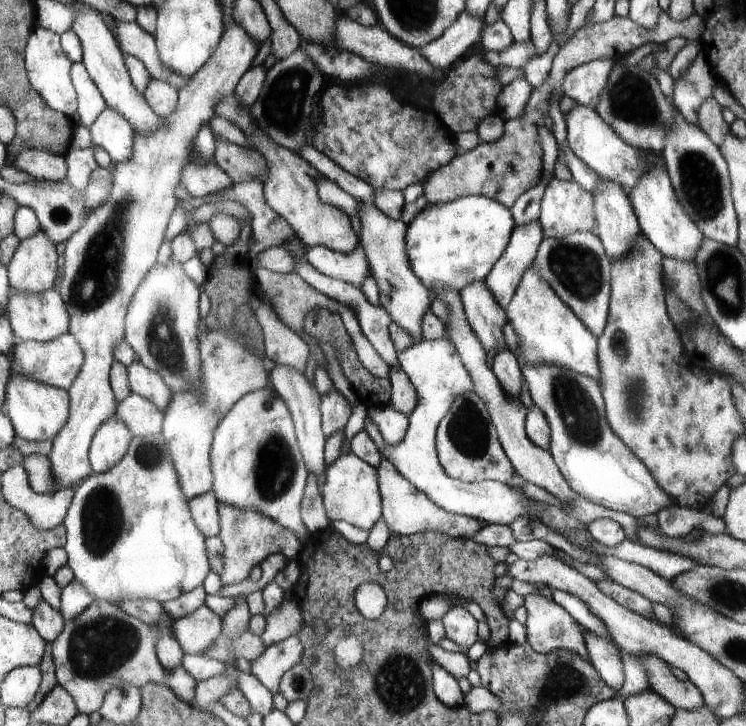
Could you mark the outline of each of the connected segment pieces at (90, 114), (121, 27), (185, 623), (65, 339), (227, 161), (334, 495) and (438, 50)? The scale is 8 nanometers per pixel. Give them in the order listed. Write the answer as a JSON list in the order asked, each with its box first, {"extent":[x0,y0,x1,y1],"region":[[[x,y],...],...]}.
[{"extent":[72,63,108,130],"region":[[[73,63],[72,76],[79,94],[80,123],[91,130],[108,108],[107,100],[86,63]]]},{"extent":[113,18,189,90],"region":[[[114,18],[113,30],[119,40],[119,49],[143,62],[152,79],[166,81],[176,90],[184,86],[189,79],[171,73],[164,68],[159,59],[155,36],[148,34],[136,20],[124,22]]]},{"extent":[171,605,223,655],"region":[[[206,605],[190,614],[174,619],[171,624],[174,638],[184,655],[202,655],[222,631],[223,619]]]},{"extent":[13,332,87,391],"region":[[[72,332],[66,333],[52,342],[19,340],[13,358],[14,375],[28,375],[37,381],[69,391],[87,362],[87,354],[80,344],[79,338],[76,338]]]},{"extent":[214,140,268,184],"region":[[[215,140],[214,162],[233,180],[245,183],[260,179],[265,184],[268,165],[258,150]]]},{"extent":[321,451,383,530],"region":[[[352,451],[342,453],[325,470],[325,484],[321,490],[326,516],[332,521],[346,521],[351,525],[370,530],[383,518],[383,497],[379,489],[379,473]]]},{"extent":[420,8,485,70],"region":[[[465,8],[459,14],[458,20],[444,32],[442,37],[426,45],[420,52],[434,69],[444,70],[448,66],[454,66],[456,60],[462,58],[462,54],[470,46],[481,40],[485,26],[482,17],[469,13]]]}]

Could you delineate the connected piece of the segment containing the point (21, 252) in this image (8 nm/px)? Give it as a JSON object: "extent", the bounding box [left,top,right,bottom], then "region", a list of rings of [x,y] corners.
{"extent":[9,229,61,293],"region":[[[44,229],[23,240],[9,264],[11,285],[27,293],[52,290],[60,276],[61,255],[56,245]]]}

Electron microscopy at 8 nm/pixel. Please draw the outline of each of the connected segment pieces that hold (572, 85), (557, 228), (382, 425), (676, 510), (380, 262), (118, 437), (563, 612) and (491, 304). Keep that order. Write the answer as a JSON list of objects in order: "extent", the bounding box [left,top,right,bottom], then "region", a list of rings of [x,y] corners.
[{"extent":[563,59,613,109],"region":[[[600,59],[572,69],[563,80],[563,94],[578,104],[594,109],[608,84],[613,60]]]},{"extent":[539,176,596,238],"region":[[[553,176],[542,198],[539,224],[546,238],[562,238],[578,231],[594,232],[596,213],[593,196],[576,181]]]},{"extent":[367,406,409,445],"region":[[[386,406],[367,409],[367,416],[374,421],[388,445],[397,445],[404,440],[403,436],[409,425],[409,417],[405,414],[398,412],[392,406]]]},{"extent":[657,503,727,537],"region":[[[674,503],[660,510],[657,517],[658,528],[667,537],[685,537],[695,528],[710,534],[727,532],[724,518],[717,517],[709,509],[698,510]]]},{"extent":[357,203,432,344],"region":[[[374,203],[359,204],[357,212],[361,220],[359,244],[369,262],[370,274],[379,290],[379,304],[404,330],[413,336],[413,344],[422,340],[421,320],[432,306],[432,294],[414,274],[405,247],[407,225],[400,219],[387,217]]]},{"extent":[91,415,131,474],"region":[[[116,415],[107,420],[96,435],[91,448],[91,461],[95,474],[110,472],[122,461],[131,444],[129,426]]]},{"extent":[523,593,589,660],"region":[[[529,593],[524,597],[523,601],[523,605],[527,610],[525,626],[528,644],[534,650],[546,654],[554,649],[562,649],[579,654],[581,657],[589,660],[585,638],[583,636],[584,630],[565,608],[562,608],[554,599],[548,599],[548,597],[540,593]]]},{"extent":[459,281,508,353],"region":[[[485,281],[467,286],[459,296],[467,323],[472,327],[481,347],[488,352],[502,353],[507,347],[505,329],[508,326],[506,310],[496,302]]]}]

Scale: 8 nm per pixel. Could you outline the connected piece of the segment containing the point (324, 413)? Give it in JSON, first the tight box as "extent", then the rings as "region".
{"extent":[320,389,352,439],"region":[[[338,389],[321,396],[320,410],[321,425],[327,439],[341,428],[344,428],[350,414],[352,414],[349,401]]]}

